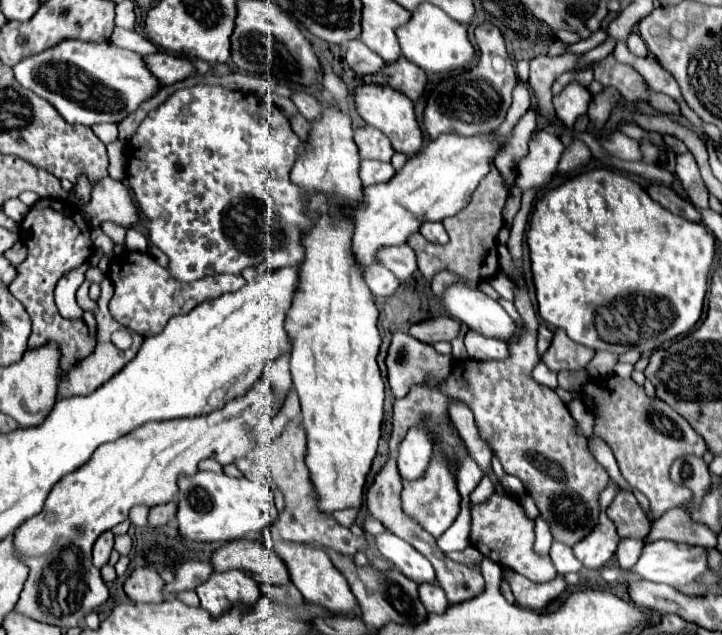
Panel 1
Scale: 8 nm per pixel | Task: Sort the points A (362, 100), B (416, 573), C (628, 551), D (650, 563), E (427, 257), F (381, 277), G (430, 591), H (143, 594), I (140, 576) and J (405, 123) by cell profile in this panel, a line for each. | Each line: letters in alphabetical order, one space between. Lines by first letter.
A J
B
C
D
E
F
G
H I

